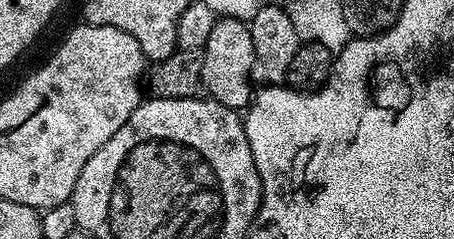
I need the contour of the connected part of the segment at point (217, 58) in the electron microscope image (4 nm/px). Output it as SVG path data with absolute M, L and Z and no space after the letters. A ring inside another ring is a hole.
M234 16L214 19L211 38L207 38L201 52L201 61L203 62L201 87L207 93L208 99L234 110L248 108L255 91L255 84L251 79L255 62L255 46L249 33L248 23L244 20L236 20Z

